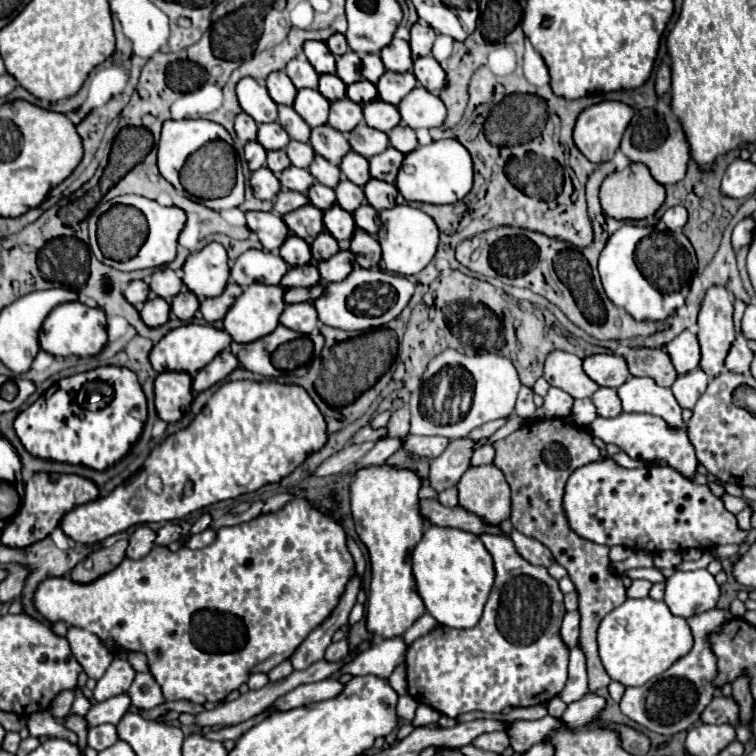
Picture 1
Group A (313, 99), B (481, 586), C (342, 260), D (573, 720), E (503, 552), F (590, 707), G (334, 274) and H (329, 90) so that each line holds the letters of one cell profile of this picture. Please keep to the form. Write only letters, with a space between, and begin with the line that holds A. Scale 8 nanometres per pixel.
A
B
C G
D F
E
H

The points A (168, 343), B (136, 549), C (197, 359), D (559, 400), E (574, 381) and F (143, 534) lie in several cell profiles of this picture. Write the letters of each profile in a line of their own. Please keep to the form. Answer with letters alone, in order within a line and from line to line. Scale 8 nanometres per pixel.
A C
B F
D
E

